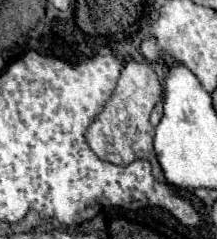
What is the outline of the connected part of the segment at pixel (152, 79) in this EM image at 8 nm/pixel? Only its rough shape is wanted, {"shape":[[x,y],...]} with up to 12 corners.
{"shape":[[129,59],[85,141],[101,161],[147,159],[151,111],[163,85],[147,61]]}

